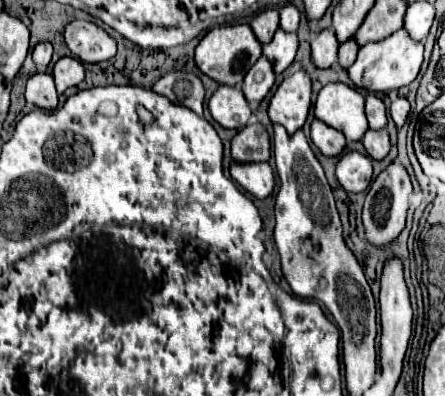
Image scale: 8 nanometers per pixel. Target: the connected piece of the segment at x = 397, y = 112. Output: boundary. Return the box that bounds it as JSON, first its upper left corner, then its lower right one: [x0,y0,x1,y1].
[390,97,410,127]

